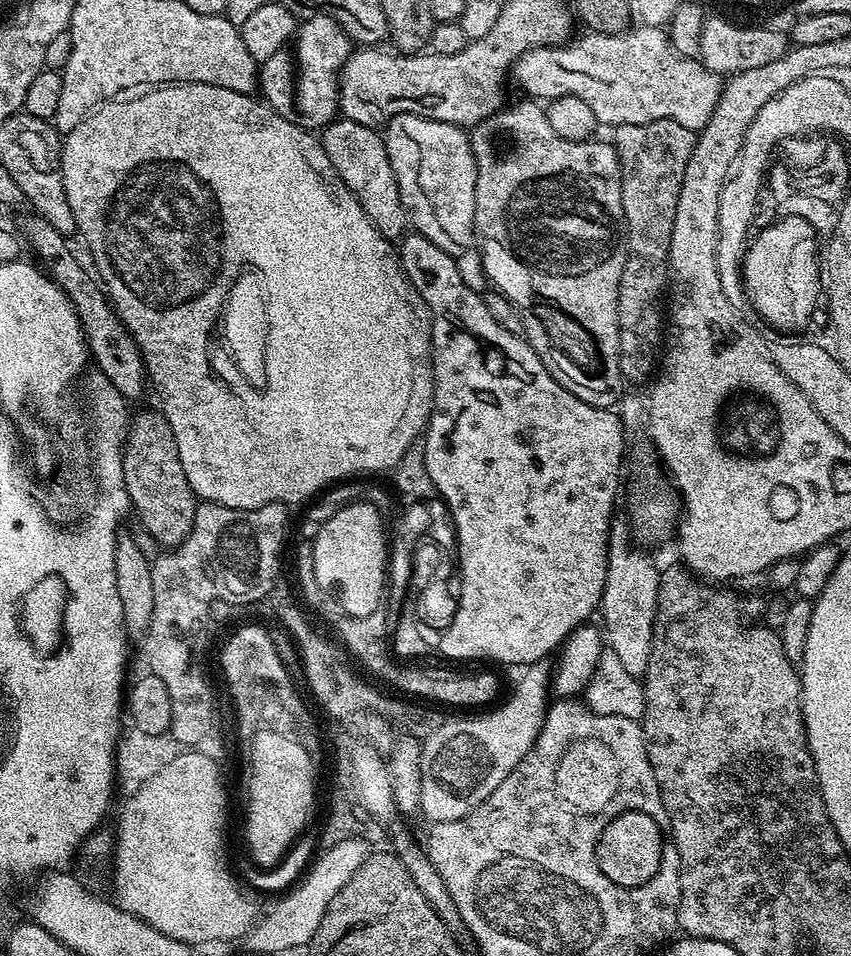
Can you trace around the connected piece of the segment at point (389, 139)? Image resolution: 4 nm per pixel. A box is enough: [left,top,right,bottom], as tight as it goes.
[382,114,476,257]

